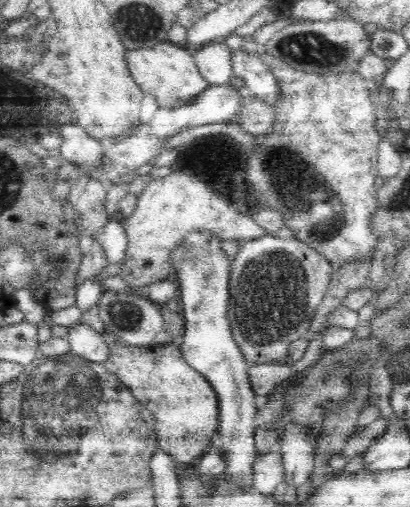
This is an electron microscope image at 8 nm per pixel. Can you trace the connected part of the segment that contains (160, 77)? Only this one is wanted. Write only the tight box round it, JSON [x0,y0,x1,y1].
[124,41,210,108]

